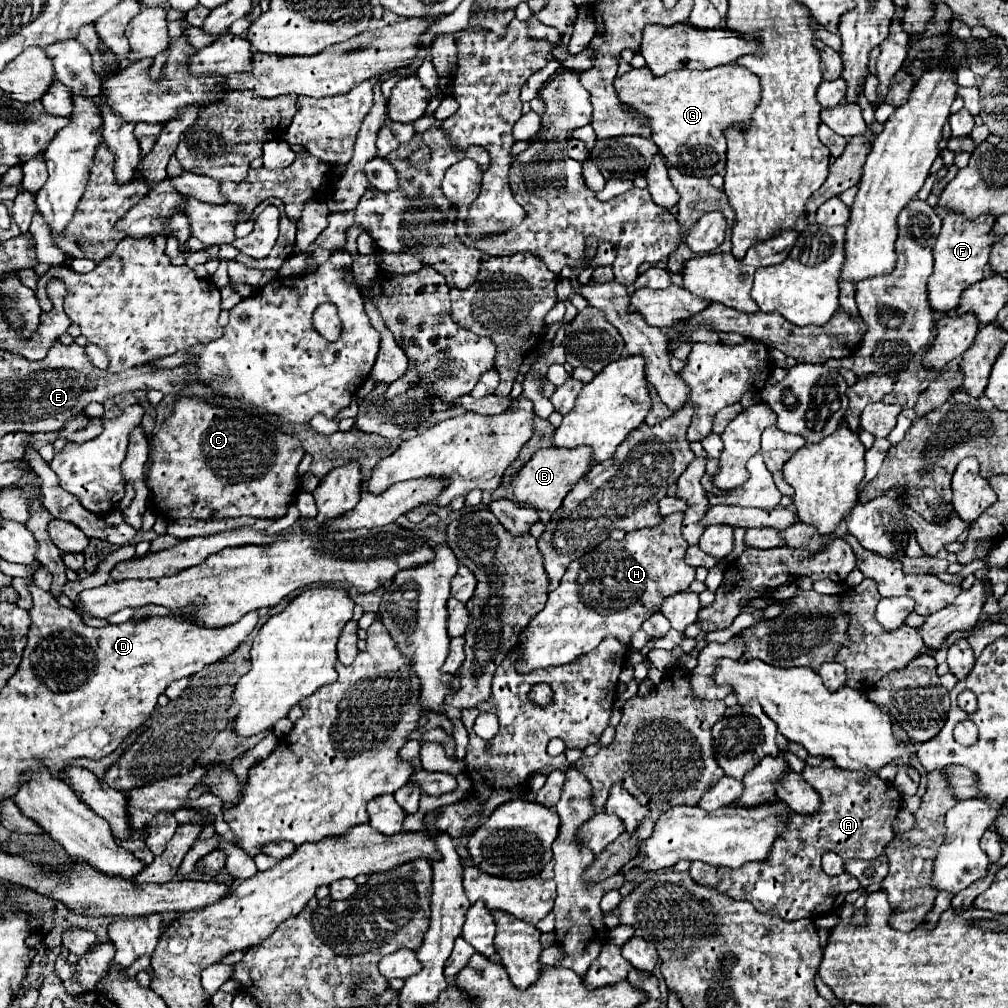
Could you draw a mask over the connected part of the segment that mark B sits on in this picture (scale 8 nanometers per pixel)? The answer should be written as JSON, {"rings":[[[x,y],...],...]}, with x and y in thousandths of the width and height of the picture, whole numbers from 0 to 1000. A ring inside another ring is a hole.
{"rings":[[[552,443],[534,445],[528,455],[508,473],[508,485],[510,485],[510,497],[518,501],[526,501],[534,507],[546,507],[550,509],[556,505],[562,489],[567,485],[567,481],[581,471],[585,465],[585,447],[583,443],[573,443],[567,447],[552,447]]]}

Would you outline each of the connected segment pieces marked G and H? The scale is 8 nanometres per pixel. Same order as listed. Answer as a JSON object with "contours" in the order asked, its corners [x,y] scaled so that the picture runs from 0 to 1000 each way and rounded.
{"contours":[[[[712,64],[698,70],[687,70],[687,68],[673,68],[663,70],[661,74],[651,76],[643,66],[627,68],[625,72],[619,72],[609,80],[611,92],[615,100],[629,110],[643,114],[645,126],[647,126],[647,140],[653,144],[655,152],[663,158],[663,162],[671,162],[675,166],[675,146],[690,146],[690,150],[710,150],[710,158],[720,158],[720,136],[718,128],[726,124],[740,124],[750,110],[754,98],[756,98],[756,86],[754,78],[744,72],[736,64]]],[[[678,508],[665,510],[661,512],[659,519],[655,519],[651,523],[641,523],[635,527],[621,529],[621,533],[617,537],[601,535],[585,549],[567,557],[563,561],[556,580],[544,590],[542,602],[534,610],[530,610],[530,614],[516,628],[514,640],[510,642],[510,648],[514,650],[512,666],[516,670],[524,670],[532,664],[544,664],[544,662],[567,658],[575,650],[587,646],[603,630],[607,630],[607,632],[615,634],[619,640],[623,640],[627,630],[631,626],[635,626],[635,620],[647,608],[655,606],[659,592],[669,590],[673,586],[681,586],[683,580],[688,576],[688,563],[681,561],[681,557],[679,557],[683,539],[677,533],[678,515]]]]}

